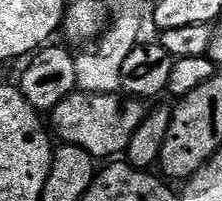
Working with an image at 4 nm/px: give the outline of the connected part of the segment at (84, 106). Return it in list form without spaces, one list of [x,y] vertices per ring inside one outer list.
[[[75,91],[65,98],[60,105],[54,107],[50,113],[50,120],[55,136],[67,146],[84,149],[95,159],[101,157],[113,158],[114,154],[125,152],[131,143],[136,129],[142,124],[146,116],[146,109],[141,100],[122,95],[88,94]]]

